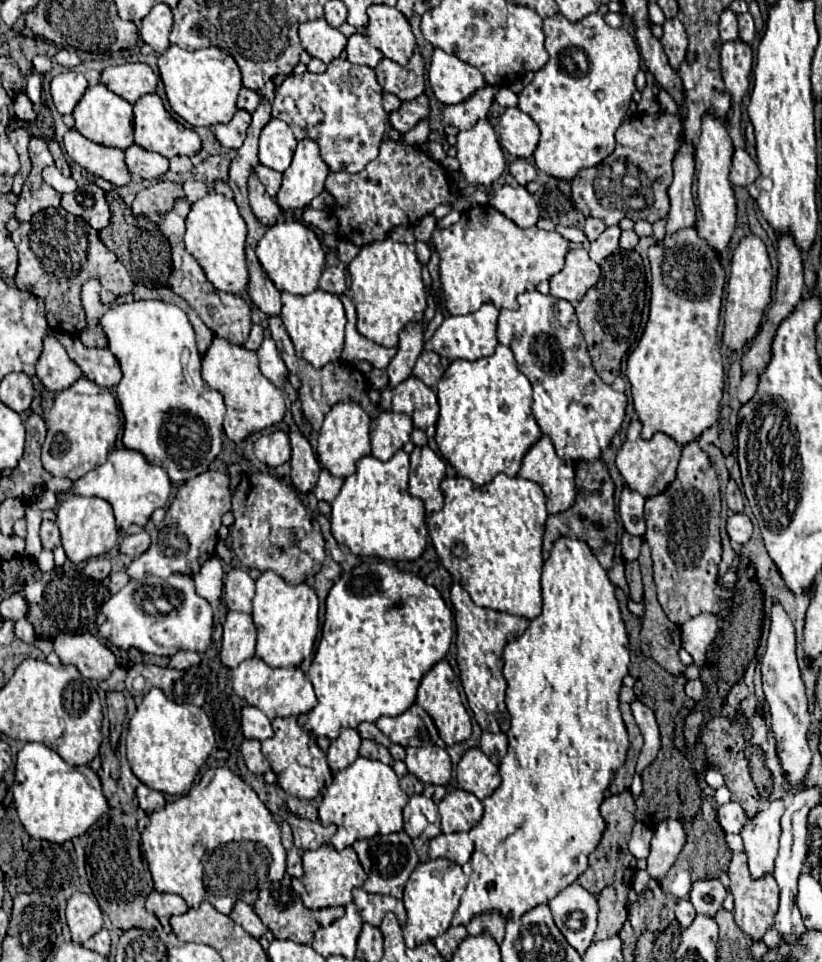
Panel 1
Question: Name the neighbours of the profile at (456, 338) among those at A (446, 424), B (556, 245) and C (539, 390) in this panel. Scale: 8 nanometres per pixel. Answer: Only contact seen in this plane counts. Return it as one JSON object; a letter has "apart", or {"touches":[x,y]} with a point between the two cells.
{"A":{"touches":[478,358]},"B":{"touches":[479,309]},"C":{"touches":[496,328]}}

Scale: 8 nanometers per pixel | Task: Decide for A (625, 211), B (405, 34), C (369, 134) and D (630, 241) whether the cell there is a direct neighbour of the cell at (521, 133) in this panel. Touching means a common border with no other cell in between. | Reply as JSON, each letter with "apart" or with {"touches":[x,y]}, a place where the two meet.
{"A":"apart","B":"apart","C":"apart","D":"apart"}

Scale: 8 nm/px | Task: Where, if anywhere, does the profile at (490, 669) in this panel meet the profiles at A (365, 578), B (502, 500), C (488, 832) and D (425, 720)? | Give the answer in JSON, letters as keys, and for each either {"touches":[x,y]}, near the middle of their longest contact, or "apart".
{"A":{"touches":[453,618]},"B":{"touches":[489,607]},"C":{"touches":[506,680]},"D":"apart"}

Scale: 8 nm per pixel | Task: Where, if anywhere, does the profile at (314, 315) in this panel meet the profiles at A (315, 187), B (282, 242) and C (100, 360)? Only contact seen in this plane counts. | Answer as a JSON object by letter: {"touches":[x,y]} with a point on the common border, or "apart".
{"A":"apart","B":{"touches":[299,295]},"C":"apart"}

